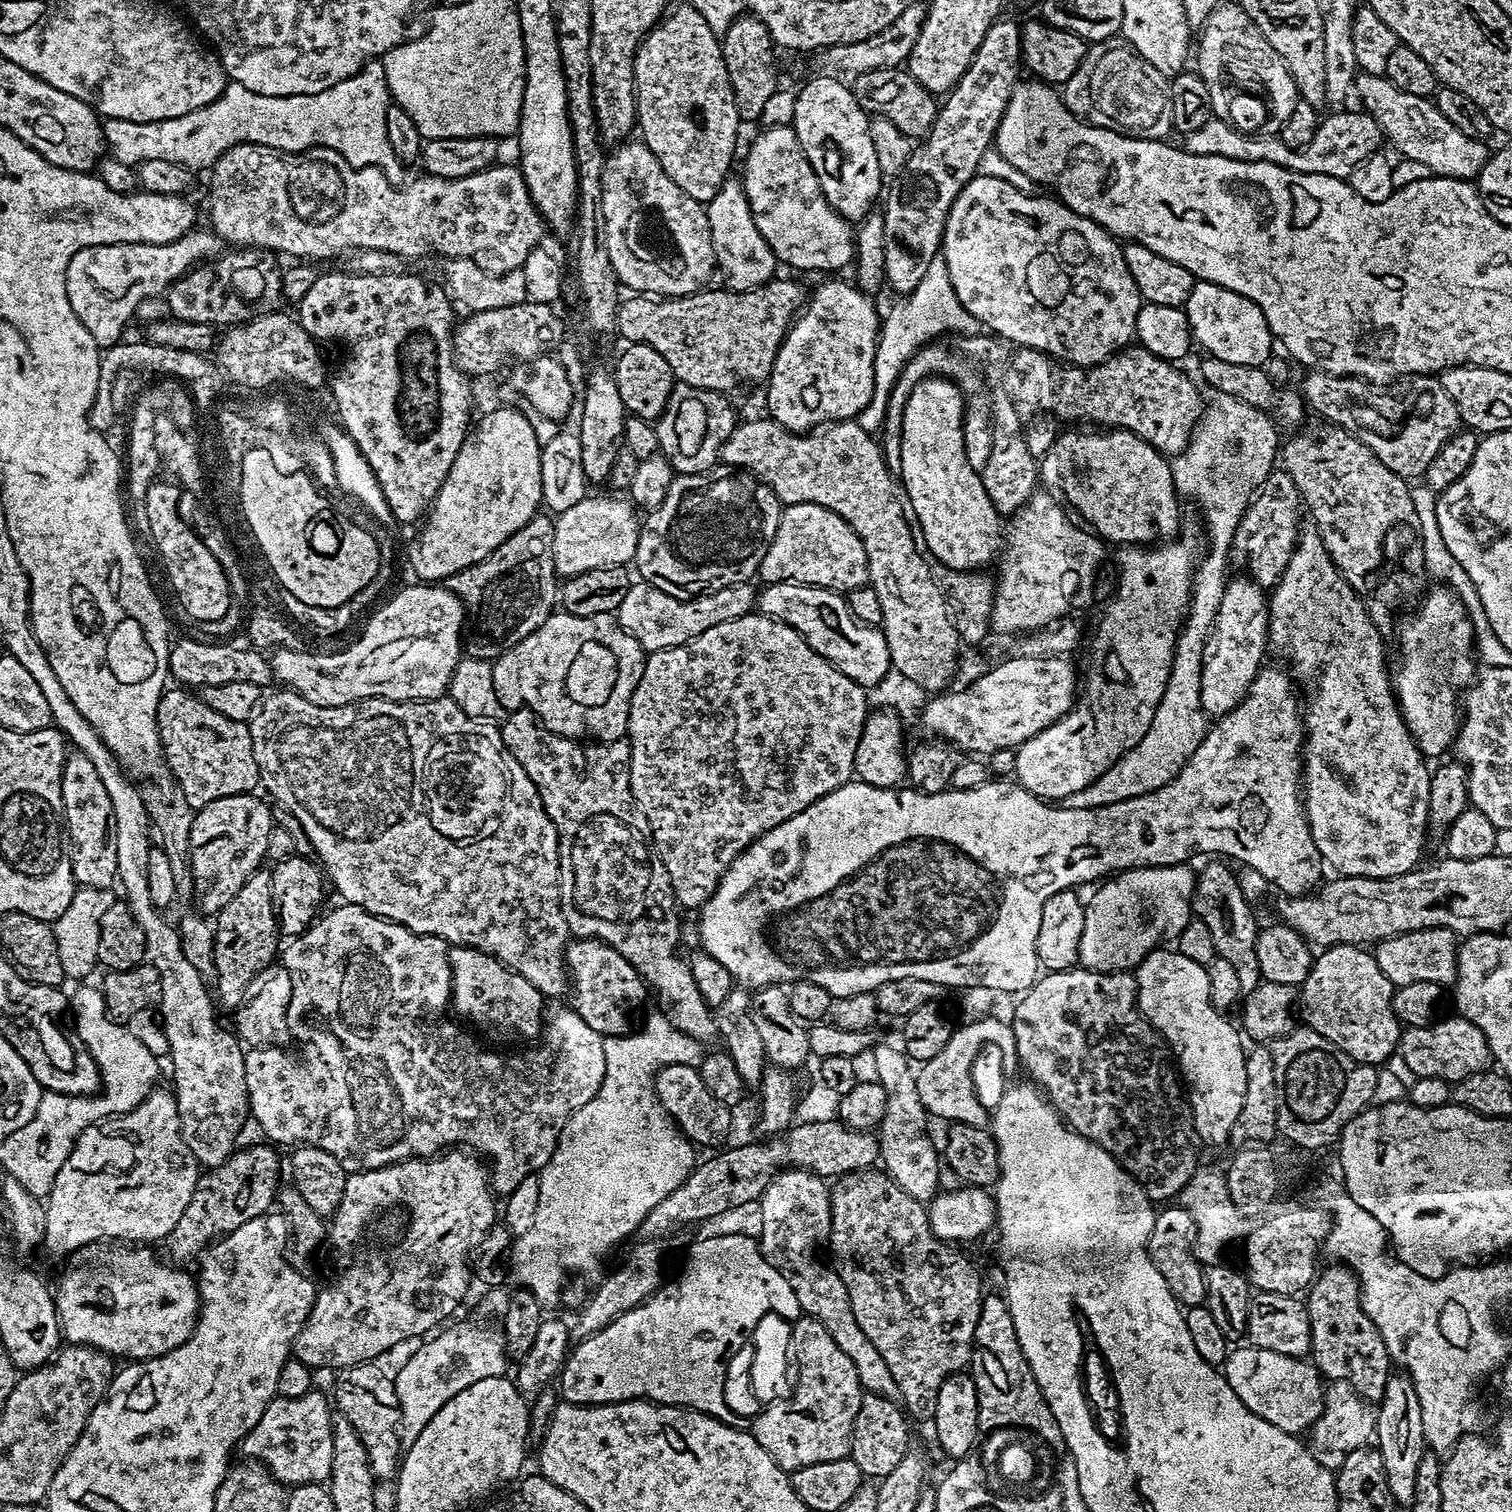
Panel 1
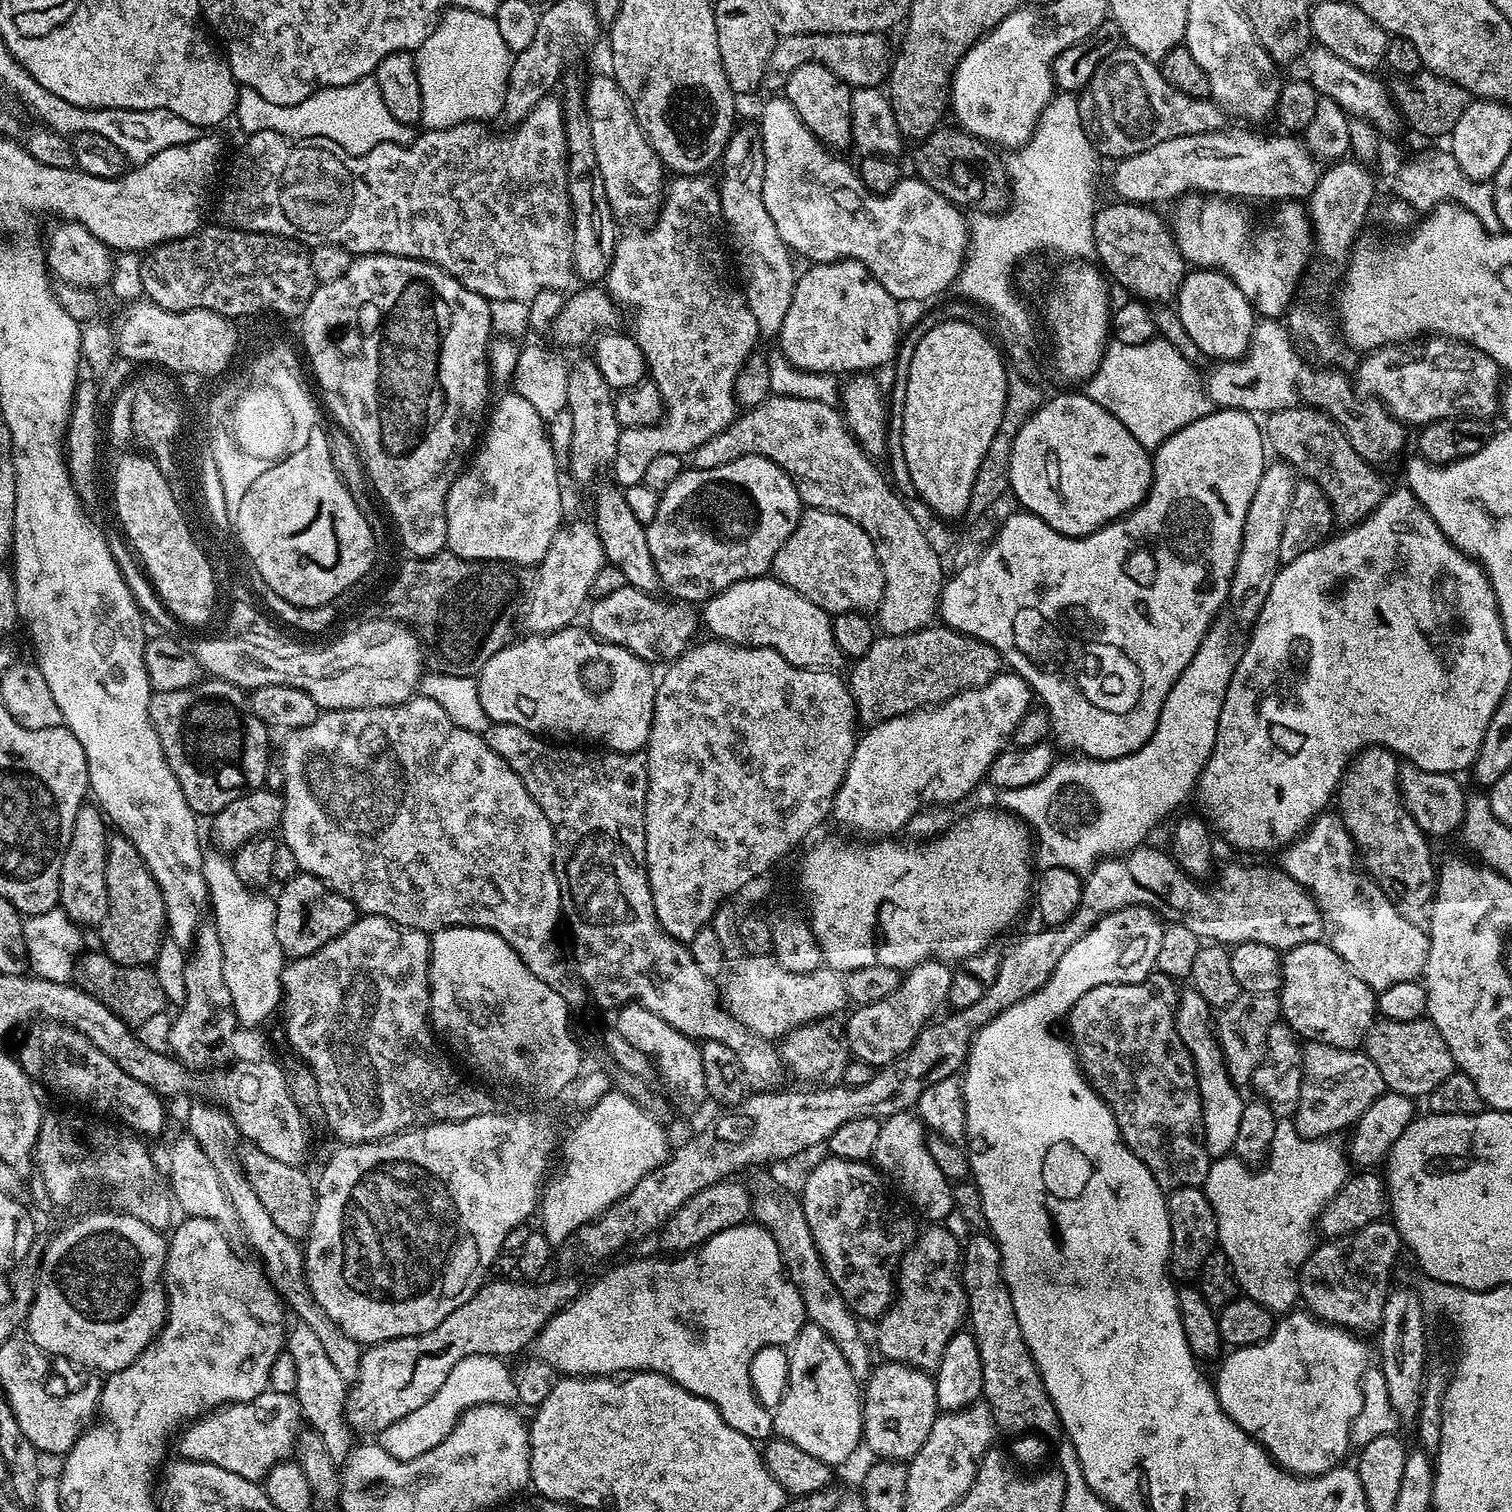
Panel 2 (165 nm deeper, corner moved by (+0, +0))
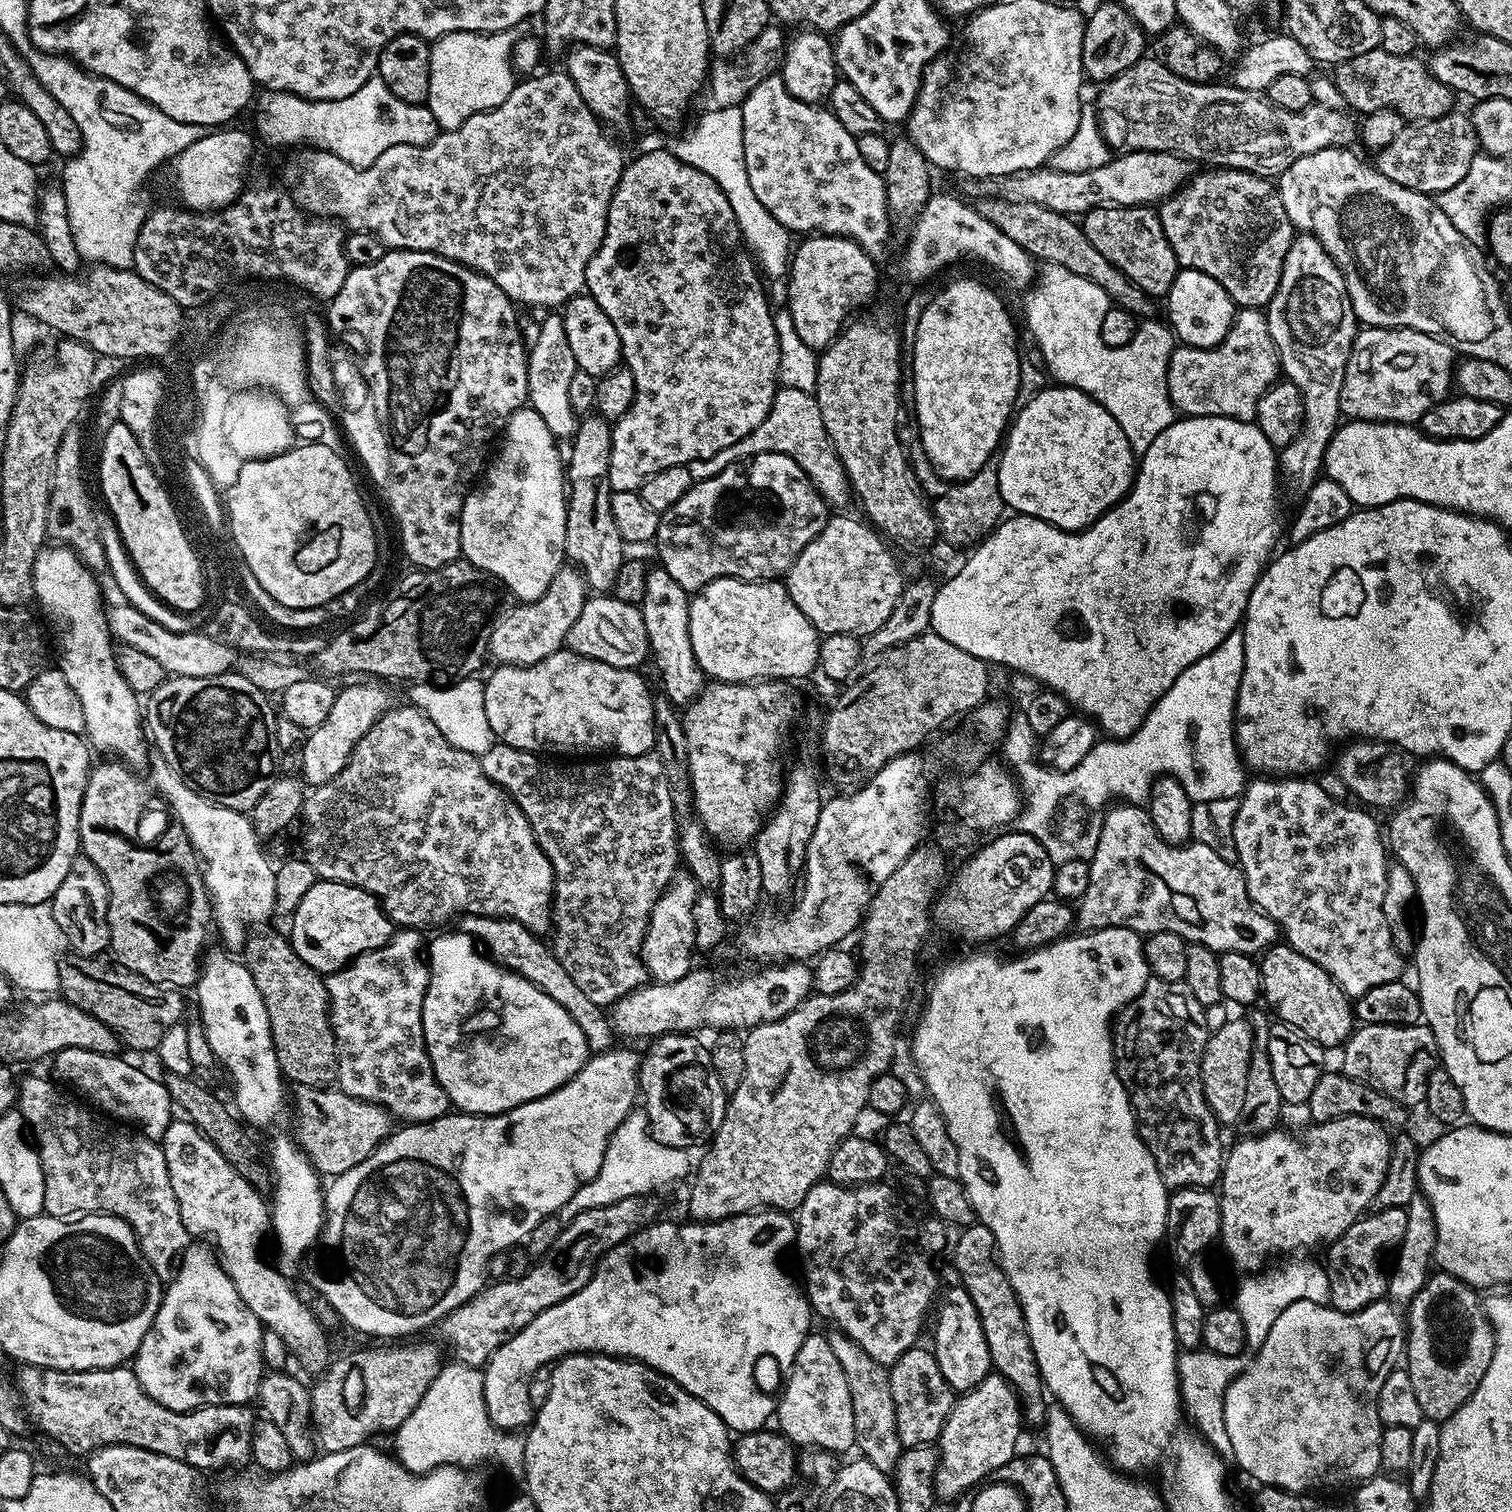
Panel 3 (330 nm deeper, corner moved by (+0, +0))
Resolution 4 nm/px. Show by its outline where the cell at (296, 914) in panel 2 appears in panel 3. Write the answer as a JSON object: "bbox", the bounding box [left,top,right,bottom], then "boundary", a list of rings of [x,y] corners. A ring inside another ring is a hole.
{"bbox":[290,879,392,974],"boundary":[[[316,879],[314,886],[302,894],[302,902],[291,909],[290,941],[302,961],[316,972],[327,974],[345,968],[355,956],[386,946],[392,936],[392,919],[365,888],[333,880]]]}

